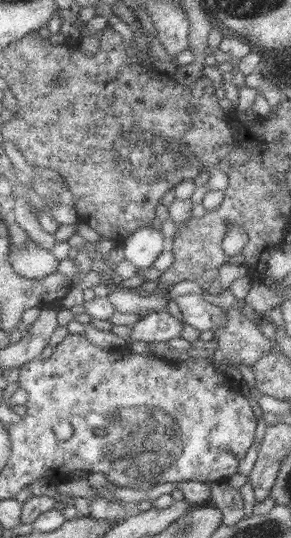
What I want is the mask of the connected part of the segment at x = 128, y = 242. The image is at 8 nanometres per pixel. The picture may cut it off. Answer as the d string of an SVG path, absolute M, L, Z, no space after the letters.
M150 224L139 227L124 240L124 260L138 271L150 268L163 250L164 241L160 230L152 228Z

